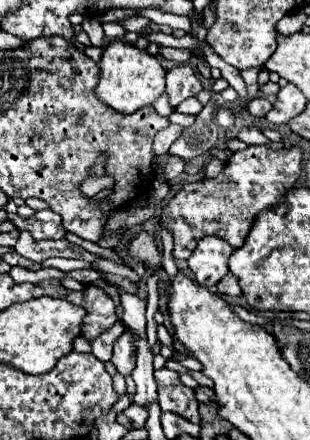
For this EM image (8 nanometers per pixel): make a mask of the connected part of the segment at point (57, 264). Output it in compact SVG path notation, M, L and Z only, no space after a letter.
M49 258L41 263L42 267L45 268L57 268L63 272L71 272L78 269L96 269L92 267L88 261L81 259L65 259L65 258Z

